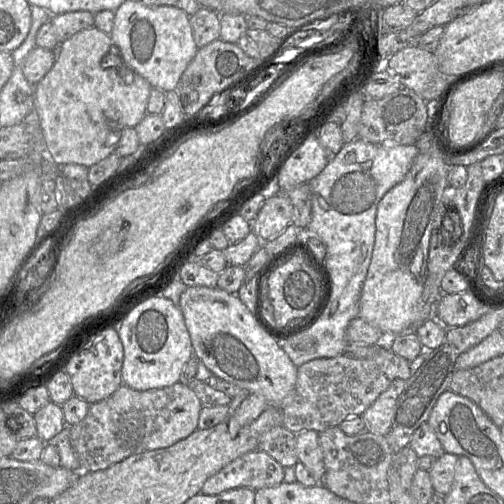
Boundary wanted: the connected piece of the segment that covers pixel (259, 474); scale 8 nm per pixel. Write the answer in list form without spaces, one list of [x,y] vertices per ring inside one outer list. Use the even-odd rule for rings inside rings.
[[[261,450],[248,452],[209,477],[201,493],[217,495],[226,490],[248,487],[254,490],[276,486],[284,479],[284,467]]]

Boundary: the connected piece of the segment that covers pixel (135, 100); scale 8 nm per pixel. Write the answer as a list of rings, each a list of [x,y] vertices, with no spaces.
[[[95,26],[75,33],[73,36],[60,44],[60,53],[52,68],[35,85],[35,109],[39,116],[40,127],[42,129],[46,143],[46,155],[57,165],[80,164],[90,167],[100,162],[115,151],[124,129],[134,128],[146,114],[146,106],[152,88],[150,83],[141,75],[139,75],[132,67],[127,67],[125,64],[121,64],[121,60],[120,69],[110,69],[110,65],[112,65],[113,61],[109,58],[106,61],[107,49],[110,45],[112,46],[112,39],[110,35],[99,30]]]

